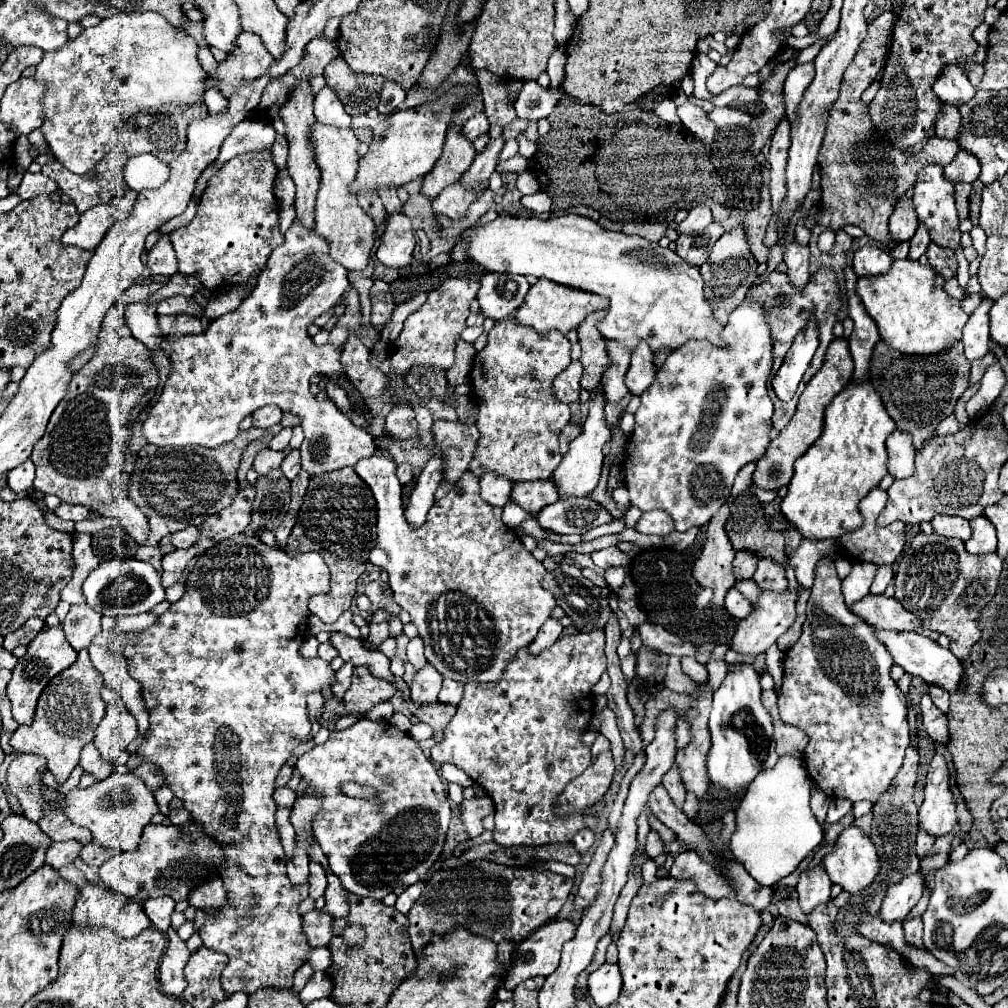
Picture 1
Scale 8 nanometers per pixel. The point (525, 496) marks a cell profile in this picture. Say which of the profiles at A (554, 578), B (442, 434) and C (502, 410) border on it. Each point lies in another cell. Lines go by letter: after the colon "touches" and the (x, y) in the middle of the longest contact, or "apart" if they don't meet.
A: apart
B: apart
C: touches (533, 480)

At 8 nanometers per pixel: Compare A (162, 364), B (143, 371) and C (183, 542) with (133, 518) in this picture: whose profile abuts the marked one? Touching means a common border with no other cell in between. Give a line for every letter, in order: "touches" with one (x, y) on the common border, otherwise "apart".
A: apart
B: touches (104, 504)
C: apart

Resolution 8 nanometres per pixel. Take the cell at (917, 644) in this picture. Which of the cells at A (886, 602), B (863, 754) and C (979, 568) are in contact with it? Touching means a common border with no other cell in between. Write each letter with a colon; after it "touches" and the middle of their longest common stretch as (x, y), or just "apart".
A: touches (896, 631)
B: touches (883, 646)
C: touches (954, 654)

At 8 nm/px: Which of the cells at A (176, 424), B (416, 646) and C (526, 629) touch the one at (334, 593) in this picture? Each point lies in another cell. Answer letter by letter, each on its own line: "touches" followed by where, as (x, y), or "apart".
A: touches (332, 470)
B: apart
C: touches (375, 507)

